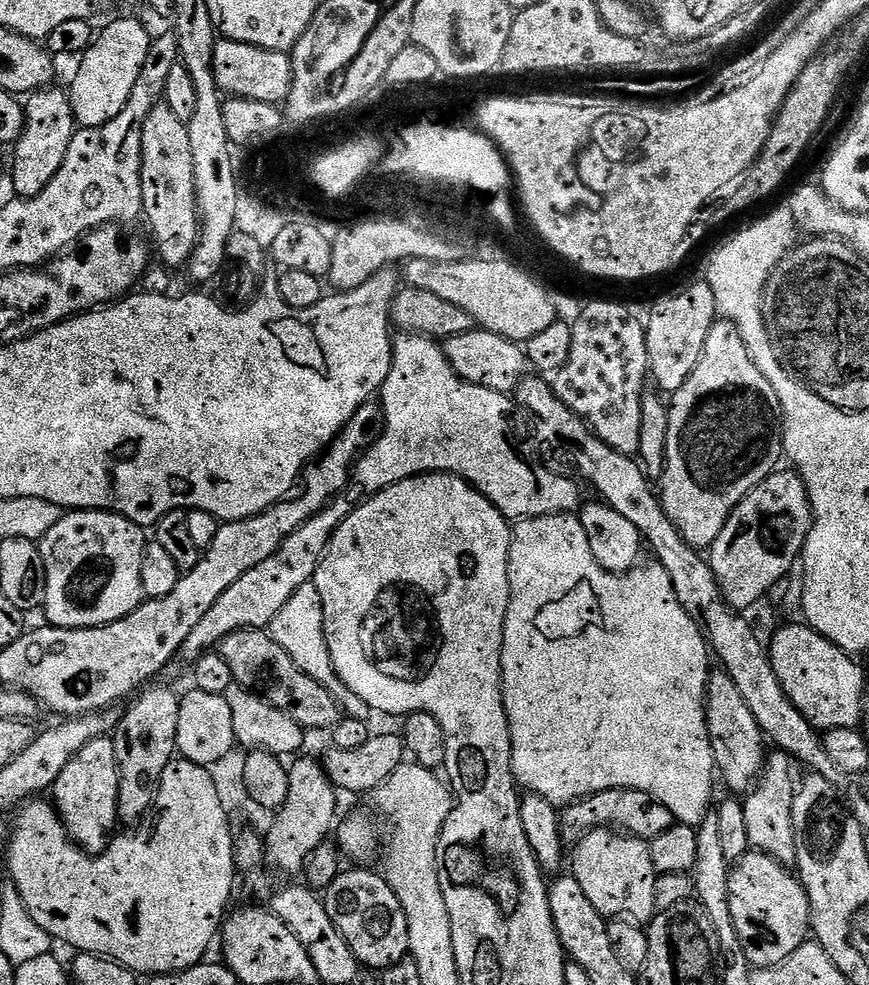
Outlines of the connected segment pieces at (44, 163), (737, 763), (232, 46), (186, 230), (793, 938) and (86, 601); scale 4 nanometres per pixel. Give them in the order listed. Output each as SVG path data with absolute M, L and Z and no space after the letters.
M49 86L31 93L24 104L24 129L14 145L16 153L12 156L12 188L17 197L34 197L50 186L50 178L58 174L72 135L78 131L67 91L56 87Z
M716 670L709 675L704 709L706 710L706 726L710 734L710 746L714 750L714 762L716 763L719 779L721 781L724 779L724 784L729 788L729 793L747 793L755 785L756 781L760 779L760 773L764 770L766 763L766 747L764 748L766 737L763 730L758 726L758 722L754 722L754 714L750 710L750 706L746 706L738 686L734 686L734 678L730 678L727 672Z
M220 38L212 50L212 73L221 93L228 95L229 92L232 98L280 106L285 103L292 84L292 57L286 52Z
M159 102L150 110L150 114L146 114L146 122L142 126L142 170L140 171L140 185L142 186L142 202L144 203L143 219L148 219L148 228L152 231L150 235L151 243L154 245L154 252L160 255L160 260L168 268L183 269L188 261L196 255L196 243L200 240L200 208L196 205L196 187L194 186L194 158L190 154L190 134L188 133L188 125L182 122L182 118L174 115L174 110L170 110L170 106L163 102Z
M749 850L731 865L728 881L730 918L749 965L753 969L774 968L786 962L810 936L812 915L799 875L793 874L765 852Z
M72 510L61 515L58 526L39 541L46 566L46 602L42 609L53 628L101 628L126 618L146 597L142 590L142 558L150 540L145 529L107 510Z

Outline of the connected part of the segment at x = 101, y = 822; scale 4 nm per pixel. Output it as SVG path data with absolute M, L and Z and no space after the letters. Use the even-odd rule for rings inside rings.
M105 738L82 746L82 750L78 750L78 754L70 758L66 770L58 774L55 784L50 789L51 799L56 805L56 811L60 814L65 830L76 841L76 845L90 856L102 855L114 839L120 815L119 785L120 771L114 739Z

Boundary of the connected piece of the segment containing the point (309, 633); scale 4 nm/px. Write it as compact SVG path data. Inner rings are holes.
M315 583L299 588L294 594L294 598L290 598L286 602L286 606L282 606L282 610L278 610L278 614L274 614L270 634L274 638L274 642L278 642L278 646L282 646L282 650L286 650L286 654L290 654L290 658L294 658L294 666L298 666L298 670L302 670L302 674L310 674L310 678L314 678L314 682L318 682L318 686L326 686L326 690L330 690L332 697L340 703L341 709L348 716L358 718L358 722L366 722L369 736L393 735L394 728L391 728L391 724L394 724L394 717L382 710L374 710L374 706L362 702L362 698L358 698L358 694L354 694L354 690L350 690L350 686L346 686L346 682L342 682L338 670L334 670L334 662L330 658L330 650L326 642L322 594L318 594Z

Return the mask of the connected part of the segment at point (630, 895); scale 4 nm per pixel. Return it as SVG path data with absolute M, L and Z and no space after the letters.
M595 828L580 837L573 848L576 849L570 852L570 874L578 886L582 886L594 910L598 910L605 918L651 921L658 911L654 902L654 882L658 874L654 870L649 841L637 840L635 836L621 834L616 830Z

